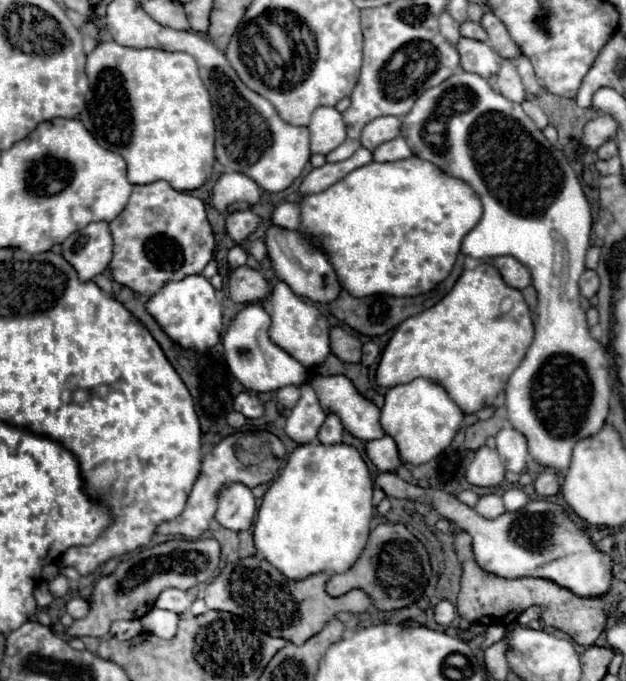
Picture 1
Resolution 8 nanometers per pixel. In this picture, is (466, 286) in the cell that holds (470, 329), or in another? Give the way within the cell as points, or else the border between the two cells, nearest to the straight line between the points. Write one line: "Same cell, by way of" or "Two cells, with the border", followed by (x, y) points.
Same cell, by way of (487, 330)

